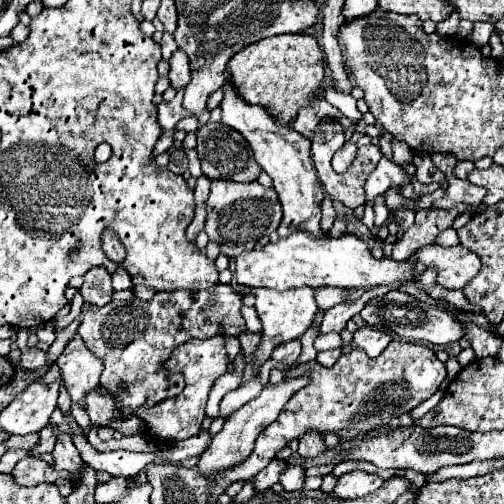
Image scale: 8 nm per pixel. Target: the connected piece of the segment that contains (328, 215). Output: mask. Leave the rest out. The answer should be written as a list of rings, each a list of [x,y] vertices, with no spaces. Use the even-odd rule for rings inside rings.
[[[324,198],[324,202],[322,202],[322,222],[320,222],[322,224],[322,230],[324,232],[330,232],[334,220],[336,220],[336,212],[334,212],[332,200],[330,198]]]

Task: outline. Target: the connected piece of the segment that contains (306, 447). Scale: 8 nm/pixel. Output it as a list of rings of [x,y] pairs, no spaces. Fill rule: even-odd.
[[[314,430],[306,432],[298,442],[300,442],[298,454],[304,456],[304,458],[316,458],[318,454],[322,454],[322,452],[326,450],[326,446],[324,446],[324,436],[318,434],[318,432],[314,432]]]

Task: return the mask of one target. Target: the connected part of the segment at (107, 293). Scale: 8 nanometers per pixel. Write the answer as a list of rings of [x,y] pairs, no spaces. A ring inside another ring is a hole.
[[[92,268],[84,274],[84,286],[80,288],[84,302],[104,306],[112,300],[112,292],[112,276],[104,268]]]

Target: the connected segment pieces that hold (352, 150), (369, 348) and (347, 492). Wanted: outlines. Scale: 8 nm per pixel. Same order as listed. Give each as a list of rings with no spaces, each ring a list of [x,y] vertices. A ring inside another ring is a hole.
[[[346,142],[336,151],[332,158],[332,168],[337,173],[343,173],[354,160],[358,147],[355,143]]]
[[[358,328],[354,332],[354,340],[352,340],[352,346],[356,348],[362,348],[370,358],[378,356],[384,352],[384,348],[392,342],[392,336],[386,334],[384,330],[376,330],[376,328]]]
[[[352,470],[338,478],[336,494],[340,498],[362,498],[374,490],[378,490],[384,484],[384,480],[376,474],[368,474],[364,470]]]

